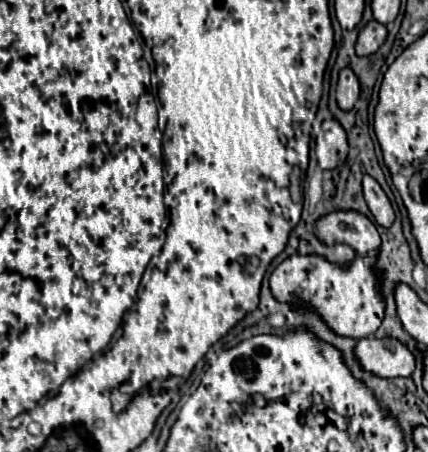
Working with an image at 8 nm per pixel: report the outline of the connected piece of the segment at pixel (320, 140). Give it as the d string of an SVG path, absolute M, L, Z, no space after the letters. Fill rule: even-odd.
M325 120L317 136L317 164L323 170L333 170L347 158L347 136L337 120Z

